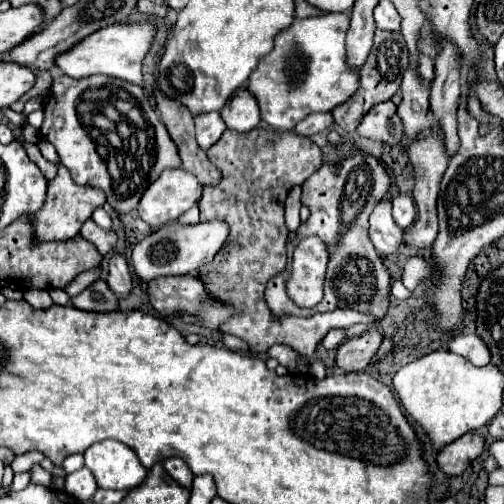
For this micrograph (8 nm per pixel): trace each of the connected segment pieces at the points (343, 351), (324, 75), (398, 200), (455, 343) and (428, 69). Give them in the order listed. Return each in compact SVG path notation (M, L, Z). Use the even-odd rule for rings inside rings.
M376 330L348 339L337 348L334 362L344 372L362 372L366 370L372 354L378 350L381 341L382 335Z
M324 14L324 16L306 18L306 20L296 18L294 24L288 30L284 30L276 36L274 50L258 62L258 68L248 78L248 90L258 100L262 120L266 124L270 124L274 130L294 130L294 126L300 120L304 120L308 114L332 110L332 108L344 104L358 90L360 74L358 74L356 68L352 68L346 62L346 44L344 44L344 40L346 40L348 26L350 26L350 16L348 14ZM298 62L304 64L304 72L302 72L302 76L294 78L292 70L298 66Z
M398 194L398 196L392 198L392 204L394 204L394 220L396 220L396 224L402 230L412 226L414 220L416 220L416 204L414 204L412 196Z
M456 334L448 342L448 350L464 356L476 366L486 366L490 362L490 350L478 334Z
M422 54L418 58L418 74L424 78L424 82L428 82L428 84L432 82L432 78L434 78L434 60L430 56Z

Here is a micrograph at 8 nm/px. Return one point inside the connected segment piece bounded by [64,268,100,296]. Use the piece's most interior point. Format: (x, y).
(82, 281)

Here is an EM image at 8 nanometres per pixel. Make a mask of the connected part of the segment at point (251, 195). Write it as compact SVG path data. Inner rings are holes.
M254 128L246 134L226 130L220 142L208 148L206 154L210 162L222 172L222 180L218 186L204 188L198 204L200 220L222 220L230 226L230 234L216 258L200 268L200 278L204 278L204 282L208 282L208 286L220 294L220 298L228 298L240 306L240 314L236 314L232 322L220 326L220 330L242 338L250 350L258 354L266 354L266 350L274 344L288 344L300 356L310 358L316 352L316 344L332 328L374 322L374 318L348 308L314 314L310 318L286 316L276 320L264 300L268 280L286 268L288 228L284 224L284 200L294 184L302 184L312 172L316 172L316 166L322 162L320 148L310 138L298 136L294 132ZM244 272L248 274L244 276Z

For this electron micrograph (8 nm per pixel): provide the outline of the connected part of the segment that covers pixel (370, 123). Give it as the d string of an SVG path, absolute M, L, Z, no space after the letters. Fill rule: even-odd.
M390 100L372 106L370 112L362 118L356 132L364 138L372 138L388 146L394 146L404 138L402 120L398 118L396 106Z

